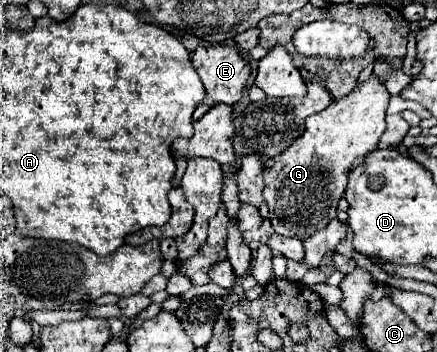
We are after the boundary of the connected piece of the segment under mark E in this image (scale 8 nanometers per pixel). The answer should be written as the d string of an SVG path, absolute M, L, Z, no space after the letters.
M212 45L212 47L198 47L192 55L192 65L196 73L200 75L204 87L206 87L206 97L194 111L194 121L200 119L210 107L216 103L228 103L236 105L246 89L246 81L250 77L250 63L240 55L240 49L234 45Z

